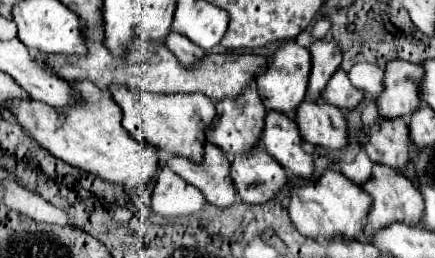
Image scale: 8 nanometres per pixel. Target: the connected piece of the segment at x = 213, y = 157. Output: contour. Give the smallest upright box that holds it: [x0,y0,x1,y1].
[166,141,236,207]

